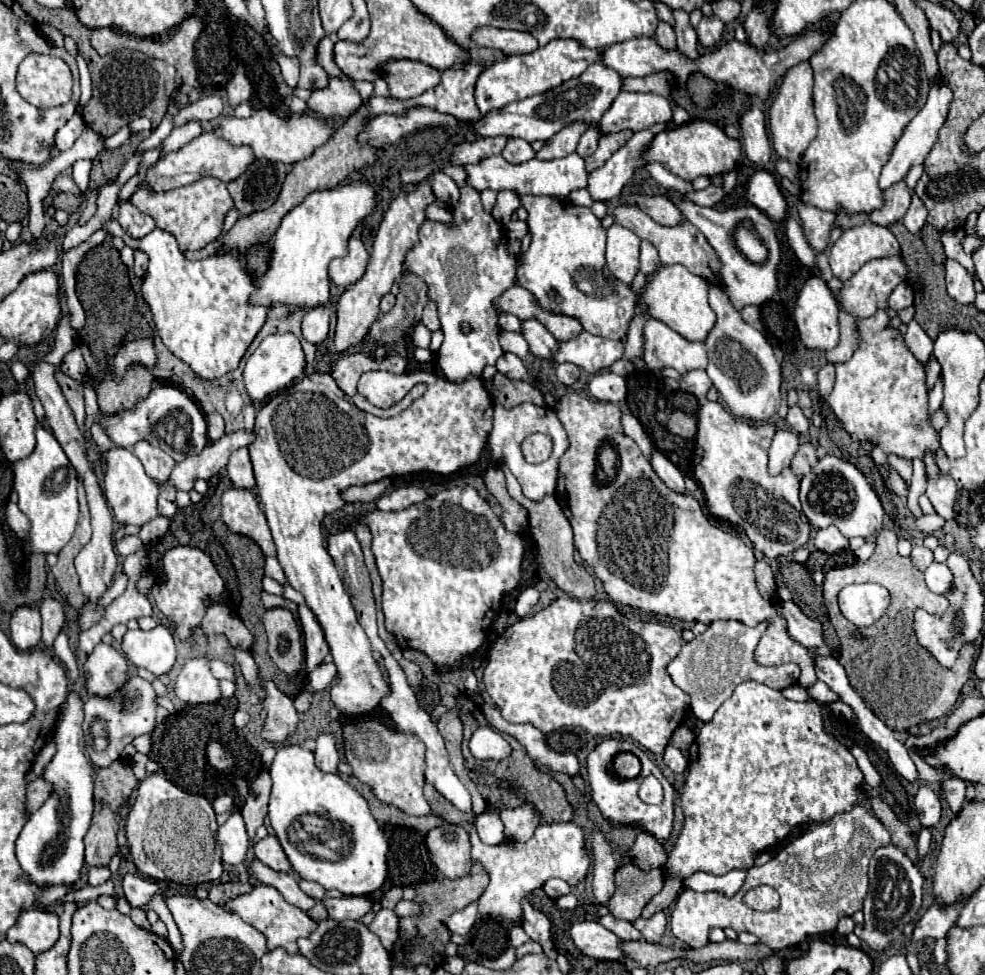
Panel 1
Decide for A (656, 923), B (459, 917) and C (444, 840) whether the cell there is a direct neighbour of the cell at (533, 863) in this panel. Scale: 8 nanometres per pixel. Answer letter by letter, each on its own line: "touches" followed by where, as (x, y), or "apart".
A: apart
B: touches (477, 908)
C: touches (471, 845)

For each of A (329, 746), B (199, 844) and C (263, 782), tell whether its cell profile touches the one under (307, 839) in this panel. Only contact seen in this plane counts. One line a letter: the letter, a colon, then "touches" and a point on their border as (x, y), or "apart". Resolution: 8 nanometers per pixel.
A: touches (320, 768)
B: apart
C: touches (269, 792)

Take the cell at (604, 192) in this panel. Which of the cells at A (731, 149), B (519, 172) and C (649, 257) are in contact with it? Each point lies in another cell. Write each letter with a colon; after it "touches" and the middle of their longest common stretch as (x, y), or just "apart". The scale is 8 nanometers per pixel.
A: touches (650, 144)
B: touches (588, 179)
C: apart

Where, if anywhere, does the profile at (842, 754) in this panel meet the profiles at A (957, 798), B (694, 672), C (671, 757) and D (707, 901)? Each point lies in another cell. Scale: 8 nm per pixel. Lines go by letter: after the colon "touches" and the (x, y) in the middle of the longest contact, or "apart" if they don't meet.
A: apart
B: touches (734, 689)
C: touches (687, 767)
D: touches (835, 814)

